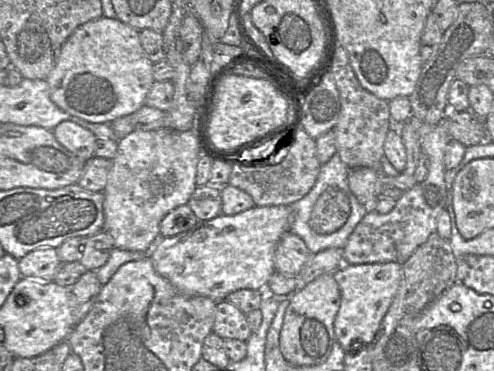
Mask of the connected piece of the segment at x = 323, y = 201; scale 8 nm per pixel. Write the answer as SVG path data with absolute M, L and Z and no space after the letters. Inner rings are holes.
M329 187L317 199L309 226L318 234L331 234L345 224L349 215L349 198L339 188Z

